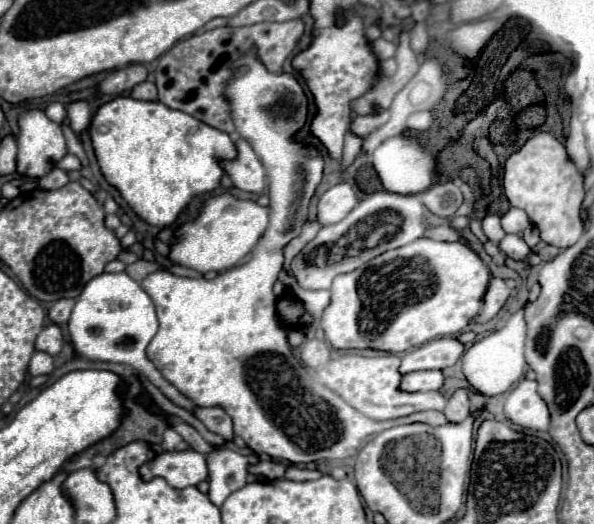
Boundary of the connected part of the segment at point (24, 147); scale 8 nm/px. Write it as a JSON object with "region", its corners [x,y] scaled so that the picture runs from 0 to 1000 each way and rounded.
{"region":[[[44,212],[30,227],[34,254],[30,254],[30,323],[27,330],[40,342],[67,342],[84,330],[98,307],[111,296],[111,269],[98,235],[84,231],[74,212]]]}

